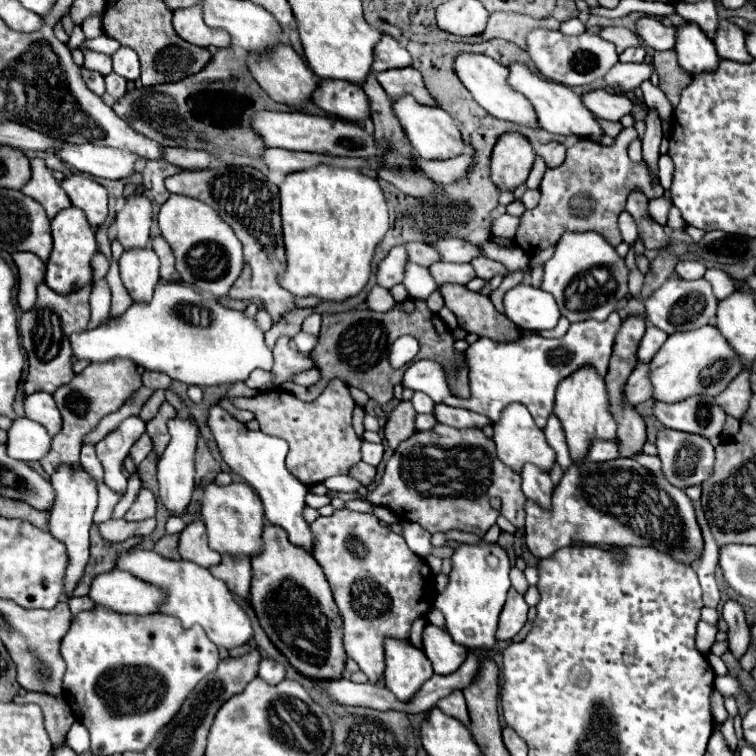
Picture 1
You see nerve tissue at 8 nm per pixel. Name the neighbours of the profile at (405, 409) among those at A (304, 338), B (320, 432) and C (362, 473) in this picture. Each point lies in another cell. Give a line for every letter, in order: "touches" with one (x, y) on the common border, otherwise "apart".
A: apart
B: apart
C: apart

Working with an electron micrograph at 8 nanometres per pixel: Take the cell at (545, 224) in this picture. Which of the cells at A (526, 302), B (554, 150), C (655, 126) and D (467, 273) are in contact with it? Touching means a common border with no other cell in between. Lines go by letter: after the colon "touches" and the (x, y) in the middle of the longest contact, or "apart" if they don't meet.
A: apart
B: touches (563, 160)
C: touches (648, 172)
D: apart

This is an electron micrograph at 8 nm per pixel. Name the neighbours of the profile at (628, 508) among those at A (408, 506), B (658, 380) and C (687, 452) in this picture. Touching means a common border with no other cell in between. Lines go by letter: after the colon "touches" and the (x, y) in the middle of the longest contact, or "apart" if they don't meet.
A: touches (524, 514)
B: apart
C: touches (672, 483)

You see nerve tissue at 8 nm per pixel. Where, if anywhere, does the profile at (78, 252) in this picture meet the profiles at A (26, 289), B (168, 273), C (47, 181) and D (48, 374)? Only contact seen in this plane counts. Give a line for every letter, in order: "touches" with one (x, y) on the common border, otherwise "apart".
A: touches (45, 273)
B: apart
C: touches (60, 211)
D: touches (64, 294)

